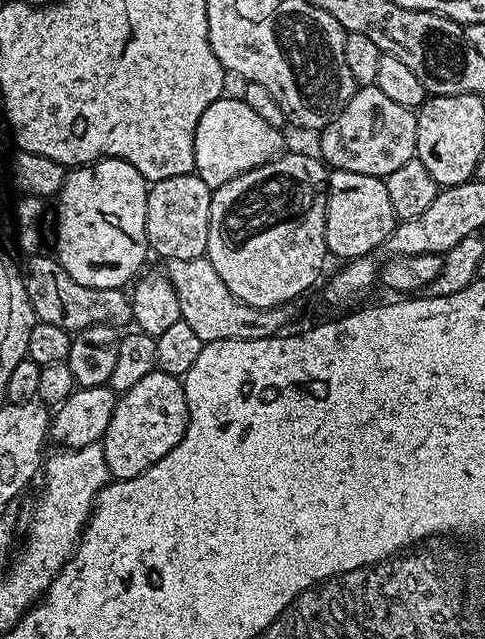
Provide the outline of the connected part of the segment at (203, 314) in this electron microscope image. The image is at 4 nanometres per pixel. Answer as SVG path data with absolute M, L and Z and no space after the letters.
M206 257L173 259L166 264L166 267L165 274L171 280L173 289L177 289L177 301L181 301L182 322L187 323L189 329L193 329L193 333L197 333L197 337L201 337L203 344L225 341L226 339L269 339L284 330L283 326L287 323L288 308L286 306L254 307L253 305L245 305L240 299L233 297L233 293L229 293L225 281L221 281L221 277L217 277L213 265Z

